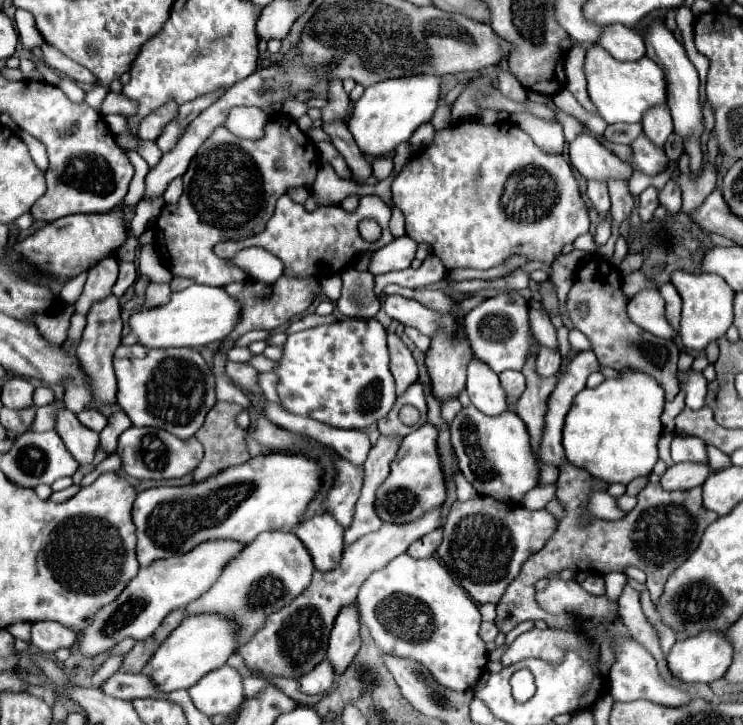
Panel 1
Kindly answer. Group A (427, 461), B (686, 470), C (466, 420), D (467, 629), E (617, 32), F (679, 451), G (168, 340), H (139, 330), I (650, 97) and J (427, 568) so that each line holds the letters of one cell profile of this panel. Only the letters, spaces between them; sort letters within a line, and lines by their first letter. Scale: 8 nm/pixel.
A
B
C
D J
E
F
G H
I

